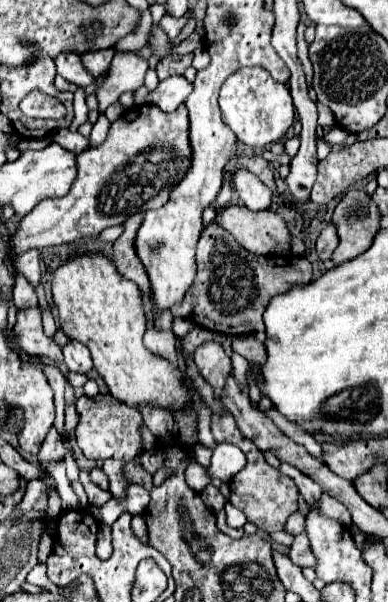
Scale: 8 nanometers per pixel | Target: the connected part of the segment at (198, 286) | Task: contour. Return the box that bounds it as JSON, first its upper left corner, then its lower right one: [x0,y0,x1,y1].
[171,223,313,337]

